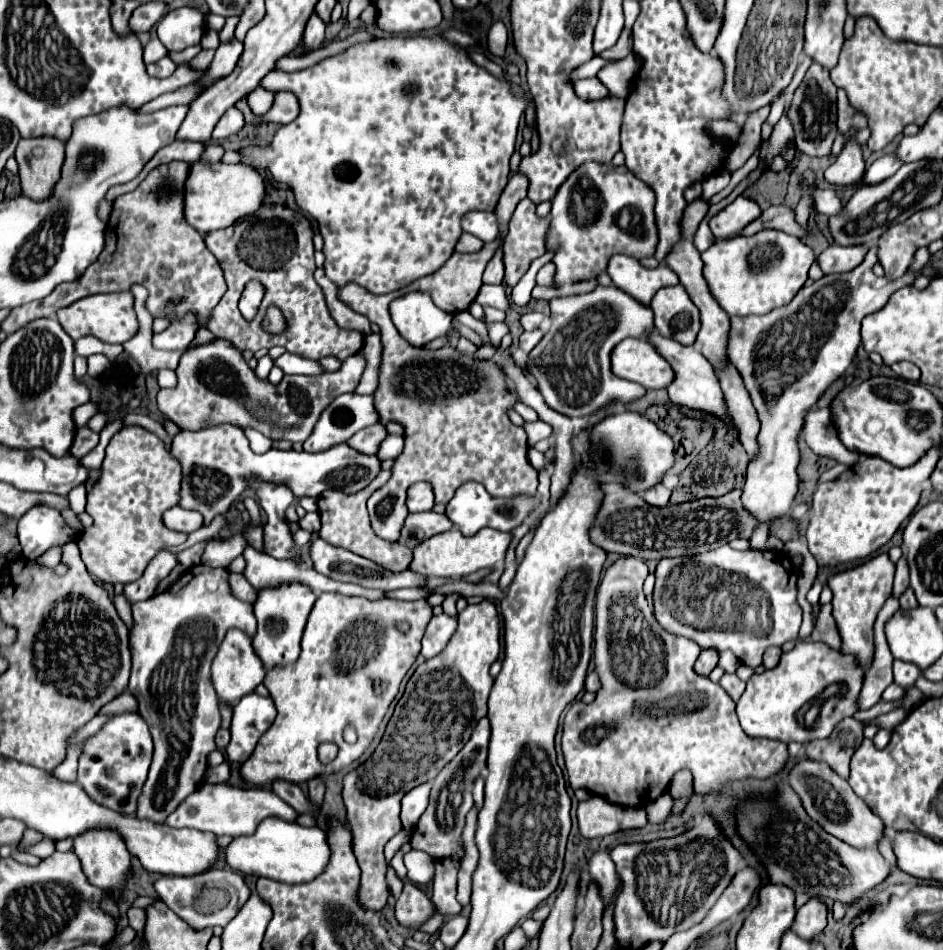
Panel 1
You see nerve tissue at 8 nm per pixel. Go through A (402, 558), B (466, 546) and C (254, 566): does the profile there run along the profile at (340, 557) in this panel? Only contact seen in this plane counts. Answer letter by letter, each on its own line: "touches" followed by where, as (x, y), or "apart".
A: touches (360, 555)
B: touches (418, 573)
C: touches (347, 582)

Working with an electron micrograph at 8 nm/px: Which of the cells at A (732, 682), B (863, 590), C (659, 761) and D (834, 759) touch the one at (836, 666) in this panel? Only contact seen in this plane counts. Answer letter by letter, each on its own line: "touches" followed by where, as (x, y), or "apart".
A: touches (742, 692)
B: touches (855, 657)
C: touches (751, 735)
D: touches (831, 733)

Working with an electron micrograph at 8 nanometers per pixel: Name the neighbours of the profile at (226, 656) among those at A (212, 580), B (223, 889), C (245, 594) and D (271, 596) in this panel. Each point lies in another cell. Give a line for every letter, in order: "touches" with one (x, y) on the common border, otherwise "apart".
A: touches (216, 654)
B: apart
C: apart
D: touches (257, 655)

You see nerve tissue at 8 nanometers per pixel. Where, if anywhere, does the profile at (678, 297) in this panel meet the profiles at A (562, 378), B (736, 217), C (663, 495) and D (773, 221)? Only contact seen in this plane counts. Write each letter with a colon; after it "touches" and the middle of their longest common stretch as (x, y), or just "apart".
A: touches (652, 316)
B: apart
C: apart
D: apart

